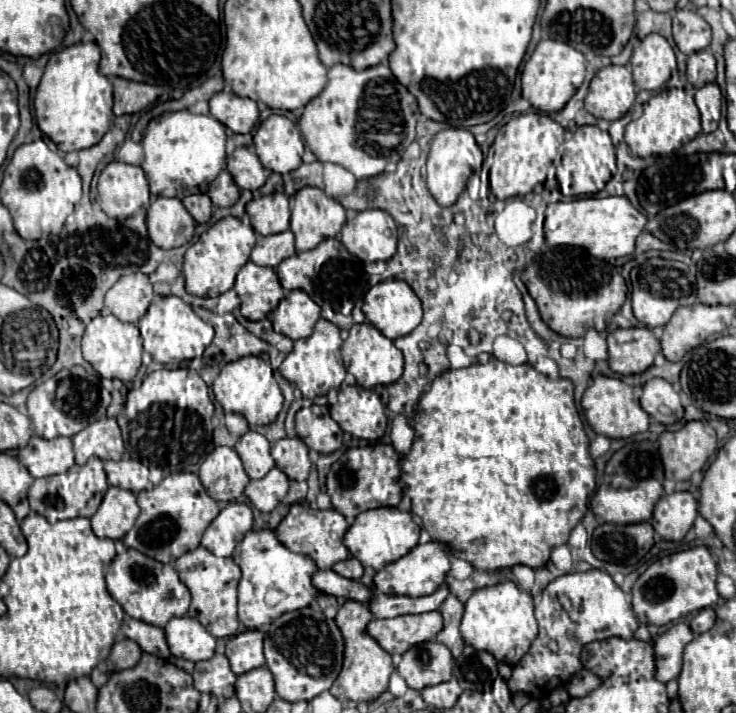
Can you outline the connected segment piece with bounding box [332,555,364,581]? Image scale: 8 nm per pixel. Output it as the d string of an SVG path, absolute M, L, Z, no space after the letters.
M348 557L346 561L338 561L334 567L332 567L338 575L342 575L342 577L346 577L346 579L360 579L362 577L362 573L364 573L364 567L362 567L362 563L356 559L356 557Z

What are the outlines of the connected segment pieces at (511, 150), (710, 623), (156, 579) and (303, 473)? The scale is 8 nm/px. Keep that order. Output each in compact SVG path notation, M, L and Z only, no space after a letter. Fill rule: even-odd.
M522 113L510 119L500 127L492 151L494 163L490 167L490 191L496 199L504 201L508 197L524 197L538 183L544 183L548 167L554 161L554 155L564 143L564 129L546 113Z
M708 607L708 609L702 609L702 611L698 611L698 613L694 615L690 627L692 627L692 631L694 631L696 635L700 635L700 633L710 631L710 629L714 627L714 623L716 623L716 611L714 611L712 607Z
M124 547L122 553L116 555L116 559L110 565L110 571L106 575L108 591L110 595L122 605L122 609L140 621L146 621L148 625L158 625L166 627L166 623L172 617L184 617L190 607L190 591L186 585L180 581L178 573L174 571L172 565L164 565L160 561L154 561L152 557L146 557L144 553L138 553L136 549ZM172 589L182 603L172 603L164 599L164 593Z
M300 437L278 439L272 445L272 457L276 461L276 467L294 481L304 481L310 473L312 463L308 457L308 447Z

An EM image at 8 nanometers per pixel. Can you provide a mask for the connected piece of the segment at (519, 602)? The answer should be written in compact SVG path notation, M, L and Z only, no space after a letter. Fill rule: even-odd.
M502 581L492 587L482 587L472 593L466 601L466 611L460 625L462 637L474 649L484 649L492 653L498 661L510 665L518 663L528 651L530 643L538 635L538 623L534 617L534 599L530 593L522 591L512 581Z

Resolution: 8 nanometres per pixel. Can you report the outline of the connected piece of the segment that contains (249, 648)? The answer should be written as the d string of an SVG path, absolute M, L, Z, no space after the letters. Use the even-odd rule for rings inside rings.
M244 631L230 637L230 641L226 643L226 657L236 675L262 667L266 663L262 651L262 639L264 637L260 631Z

